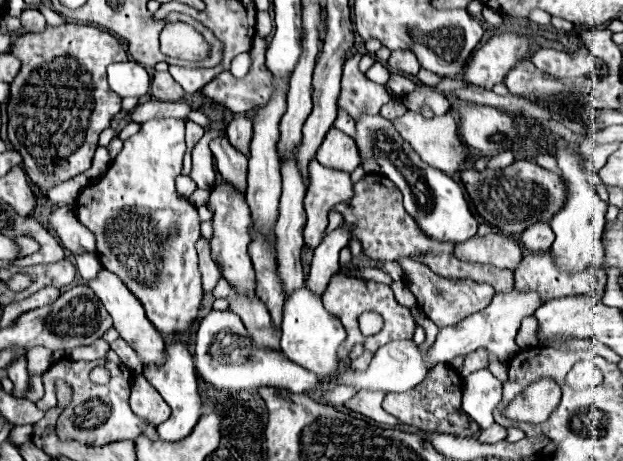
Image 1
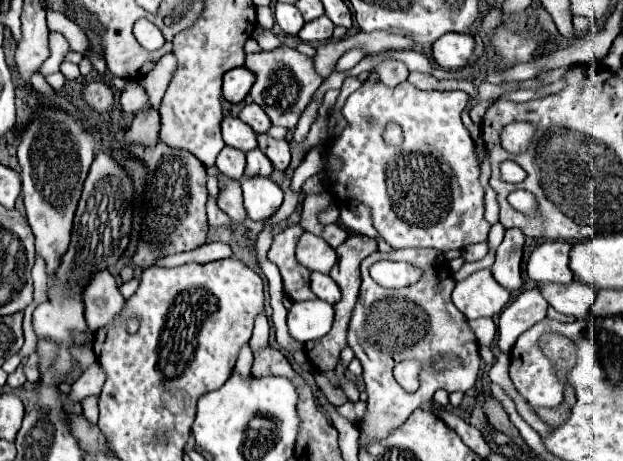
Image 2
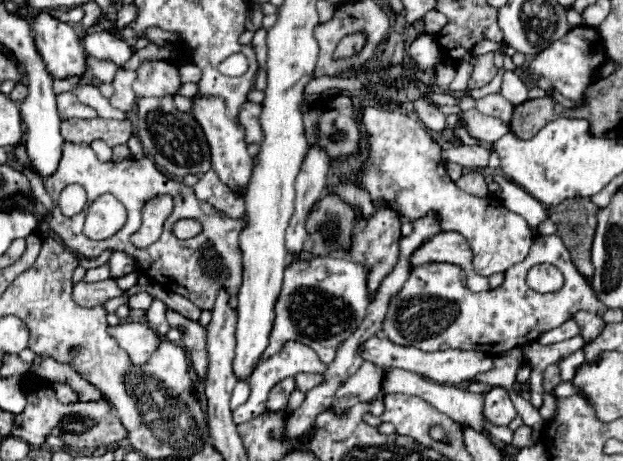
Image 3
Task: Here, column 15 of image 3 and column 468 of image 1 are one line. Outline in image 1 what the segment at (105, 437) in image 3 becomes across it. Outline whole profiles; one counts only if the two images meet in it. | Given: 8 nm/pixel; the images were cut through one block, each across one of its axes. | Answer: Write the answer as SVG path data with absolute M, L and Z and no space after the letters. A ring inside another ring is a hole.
M440 366L440 370L428 372L428 378L416 386L416 390L408 390L404 394L386 394L384 410L396 416L400 422L416 426L416 428L430 428L434 432L448 432L454 436L476 436L480 426L472 422L468 416L460 412L460 394L462 394L462 378L456 370L448 366Z

